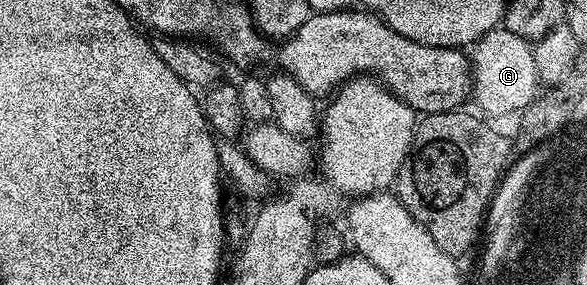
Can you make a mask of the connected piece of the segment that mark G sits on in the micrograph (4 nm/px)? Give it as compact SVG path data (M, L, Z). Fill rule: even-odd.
M505 26L495 28L473 45L472 75L473 103L478 103L487 112L487 117L521 113L540 92L538 68L531 41L512 34Z

